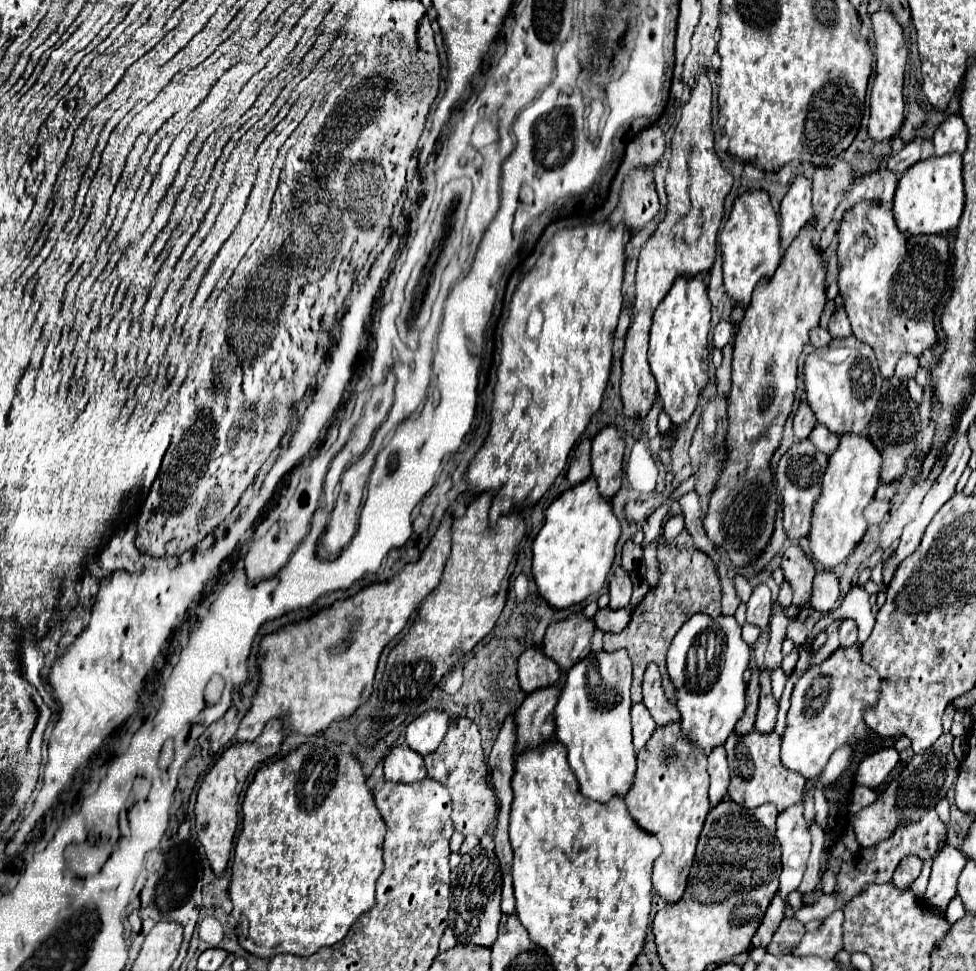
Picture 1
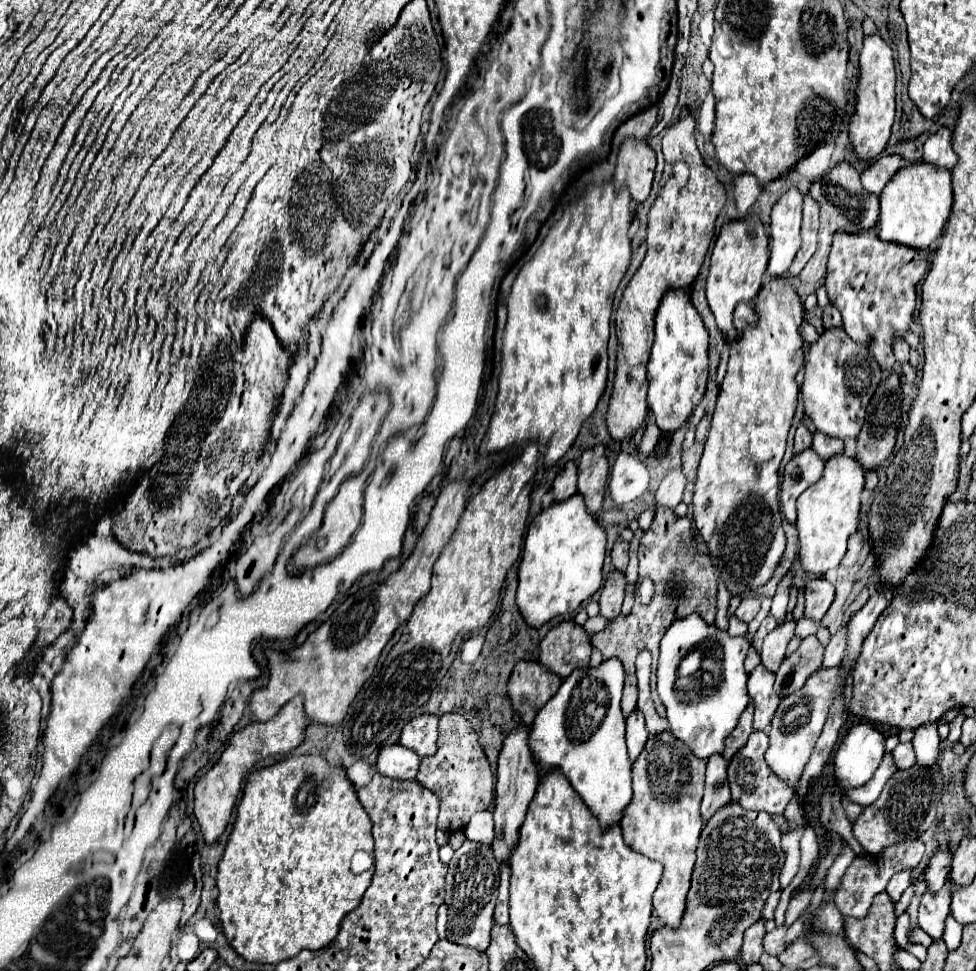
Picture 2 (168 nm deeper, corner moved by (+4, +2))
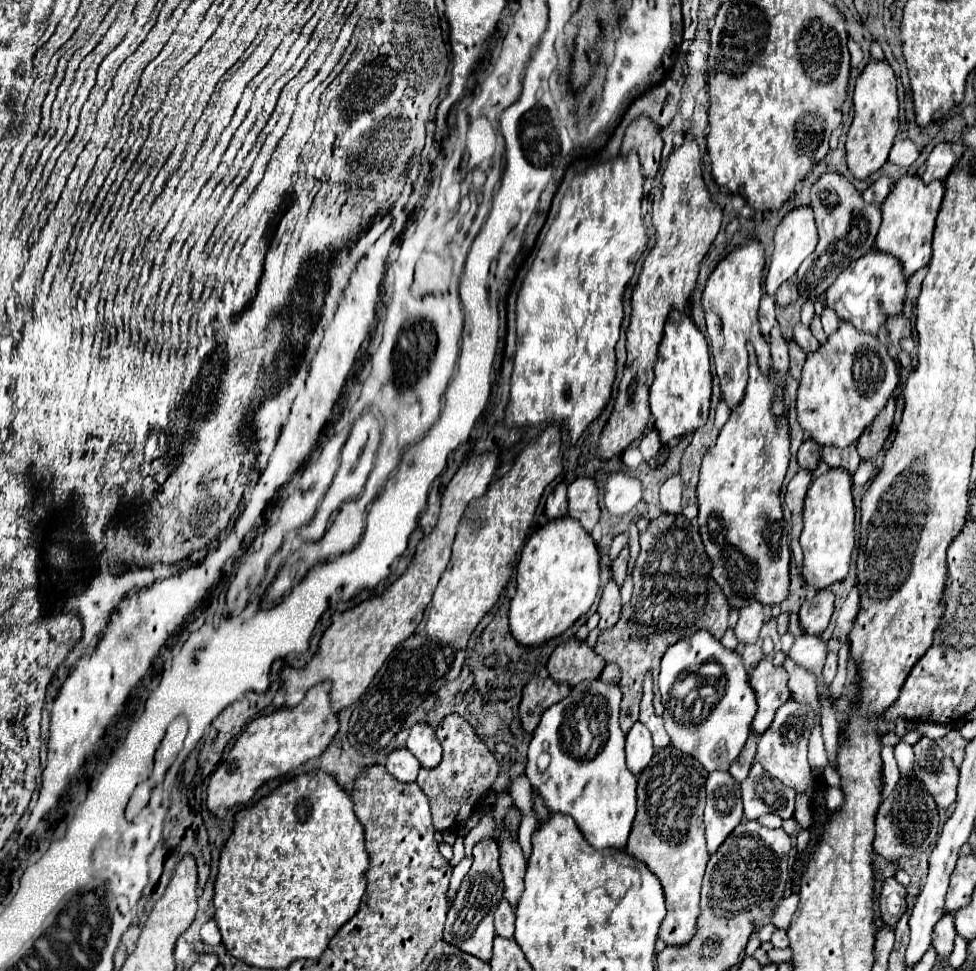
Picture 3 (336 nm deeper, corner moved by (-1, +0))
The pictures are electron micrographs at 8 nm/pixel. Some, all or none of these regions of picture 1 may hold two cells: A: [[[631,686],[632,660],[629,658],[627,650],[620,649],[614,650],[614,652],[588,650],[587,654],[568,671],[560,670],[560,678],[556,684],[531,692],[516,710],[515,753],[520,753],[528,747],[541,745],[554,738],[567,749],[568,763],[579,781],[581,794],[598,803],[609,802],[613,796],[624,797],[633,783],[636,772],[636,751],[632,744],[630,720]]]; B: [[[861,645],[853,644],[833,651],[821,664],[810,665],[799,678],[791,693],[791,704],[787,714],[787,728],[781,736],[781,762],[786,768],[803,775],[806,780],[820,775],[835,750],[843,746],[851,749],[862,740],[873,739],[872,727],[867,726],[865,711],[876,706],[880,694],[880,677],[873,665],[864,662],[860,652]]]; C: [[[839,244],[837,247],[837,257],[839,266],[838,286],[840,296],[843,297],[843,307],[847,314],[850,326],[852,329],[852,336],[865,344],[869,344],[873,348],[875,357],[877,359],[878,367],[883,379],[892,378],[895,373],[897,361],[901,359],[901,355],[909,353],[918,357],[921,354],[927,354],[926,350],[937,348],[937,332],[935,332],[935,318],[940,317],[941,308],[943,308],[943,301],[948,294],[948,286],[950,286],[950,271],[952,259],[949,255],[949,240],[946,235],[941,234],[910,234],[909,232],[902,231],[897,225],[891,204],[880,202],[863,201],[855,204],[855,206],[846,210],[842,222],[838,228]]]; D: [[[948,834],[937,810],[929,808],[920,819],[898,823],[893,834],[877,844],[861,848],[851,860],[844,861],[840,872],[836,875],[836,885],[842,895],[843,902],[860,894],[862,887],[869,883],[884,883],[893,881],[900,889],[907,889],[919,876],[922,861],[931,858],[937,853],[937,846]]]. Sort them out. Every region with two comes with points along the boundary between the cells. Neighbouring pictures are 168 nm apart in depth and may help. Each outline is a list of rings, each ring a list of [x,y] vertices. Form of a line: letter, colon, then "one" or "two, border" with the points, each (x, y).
A: two, border (567, 671), (565, 683), (553, 710), (554, 737)
B: one
C: one
D: two, border (922, 860), (917, 855), (907, 854), (894, 869), (891, 877), (892, 880)

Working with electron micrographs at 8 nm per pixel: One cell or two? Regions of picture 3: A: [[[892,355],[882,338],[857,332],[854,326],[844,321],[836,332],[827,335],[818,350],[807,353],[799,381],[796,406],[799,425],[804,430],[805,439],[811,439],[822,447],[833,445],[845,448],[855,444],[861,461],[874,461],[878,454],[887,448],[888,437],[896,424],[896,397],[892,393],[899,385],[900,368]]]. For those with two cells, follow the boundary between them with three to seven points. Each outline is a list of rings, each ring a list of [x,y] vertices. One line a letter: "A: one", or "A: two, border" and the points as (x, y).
A: two, border (892, 394), (862, 431), (856, 443)

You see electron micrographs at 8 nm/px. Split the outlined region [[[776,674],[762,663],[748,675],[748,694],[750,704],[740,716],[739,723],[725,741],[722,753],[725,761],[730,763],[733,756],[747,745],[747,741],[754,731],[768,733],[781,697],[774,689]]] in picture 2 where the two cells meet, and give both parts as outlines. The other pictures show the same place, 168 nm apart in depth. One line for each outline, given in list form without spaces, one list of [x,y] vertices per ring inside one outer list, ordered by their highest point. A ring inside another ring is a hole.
[[[762,663],[748,675],[748,694],[754,709],[754,731],[768,733],[770,730],[771,720],[782,699],[774,689],[775,680],[776,674]]]
[[[750,703],[741,714],[739,723],[725,741],[725,749],[722,755],[726,762],[730,763],[733,756],[736,756],[737,752],[747,745],[747,741],[749,741],[752,732],[754,732],[753,718],[754,709],[753,704]]]

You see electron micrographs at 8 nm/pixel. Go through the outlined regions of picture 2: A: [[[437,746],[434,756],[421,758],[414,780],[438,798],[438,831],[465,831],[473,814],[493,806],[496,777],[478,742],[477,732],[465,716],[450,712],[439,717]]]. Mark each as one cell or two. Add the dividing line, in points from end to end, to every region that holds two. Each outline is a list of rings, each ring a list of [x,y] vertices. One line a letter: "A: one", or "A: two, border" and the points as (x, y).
A: one

